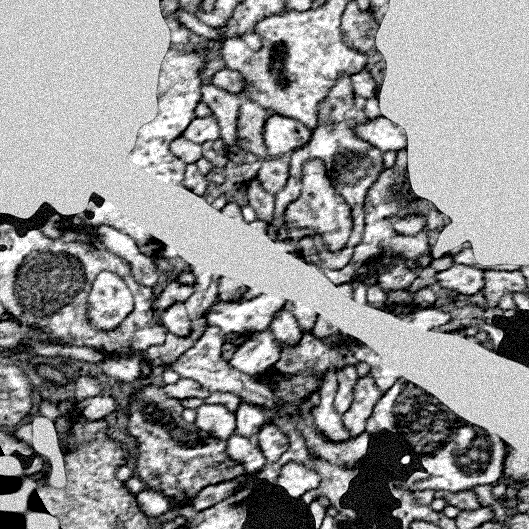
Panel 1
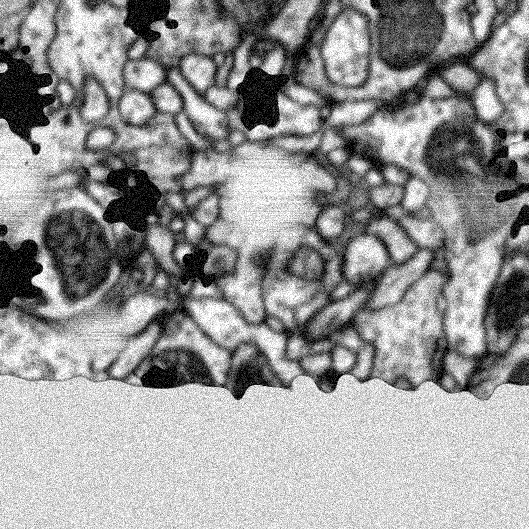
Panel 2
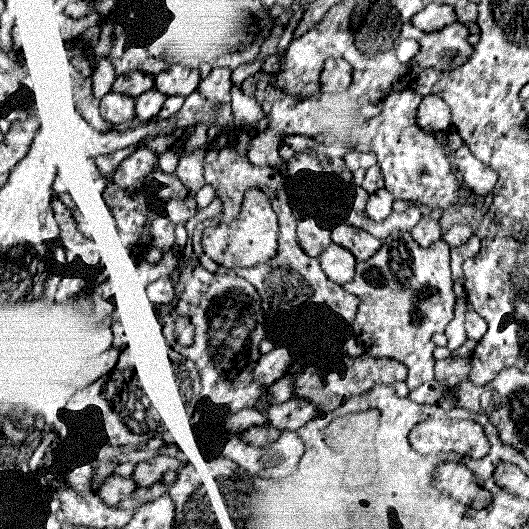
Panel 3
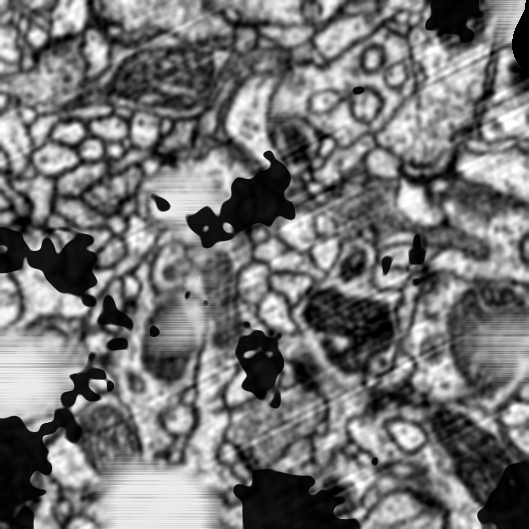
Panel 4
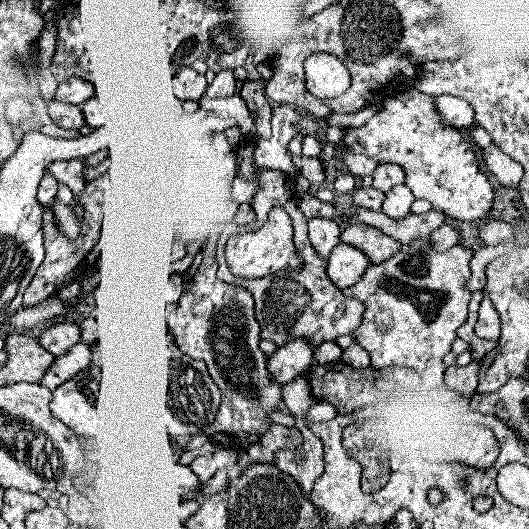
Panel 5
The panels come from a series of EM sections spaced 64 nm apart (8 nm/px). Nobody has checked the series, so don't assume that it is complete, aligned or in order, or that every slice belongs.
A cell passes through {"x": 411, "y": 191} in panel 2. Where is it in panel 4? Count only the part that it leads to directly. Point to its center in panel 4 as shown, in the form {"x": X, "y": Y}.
{"x": 325, "y": 253}

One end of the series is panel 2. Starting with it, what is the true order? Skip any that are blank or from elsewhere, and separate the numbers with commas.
2, 1, 5, 3, 4

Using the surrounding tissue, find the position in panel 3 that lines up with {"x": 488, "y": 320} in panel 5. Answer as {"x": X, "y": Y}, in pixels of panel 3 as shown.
{"x": 471, "y": 317}

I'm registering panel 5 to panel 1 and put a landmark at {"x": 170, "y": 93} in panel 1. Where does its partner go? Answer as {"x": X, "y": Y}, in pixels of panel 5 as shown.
{"x": 453, "y": 195}

